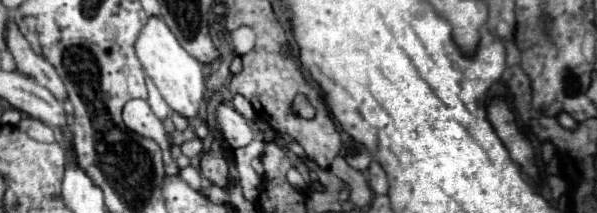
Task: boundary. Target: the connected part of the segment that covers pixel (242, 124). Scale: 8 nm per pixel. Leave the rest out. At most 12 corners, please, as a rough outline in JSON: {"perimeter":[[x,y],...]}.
{"perimeter":[[233,106],[217,108],[223,138],[235,150],[255,132]]}

